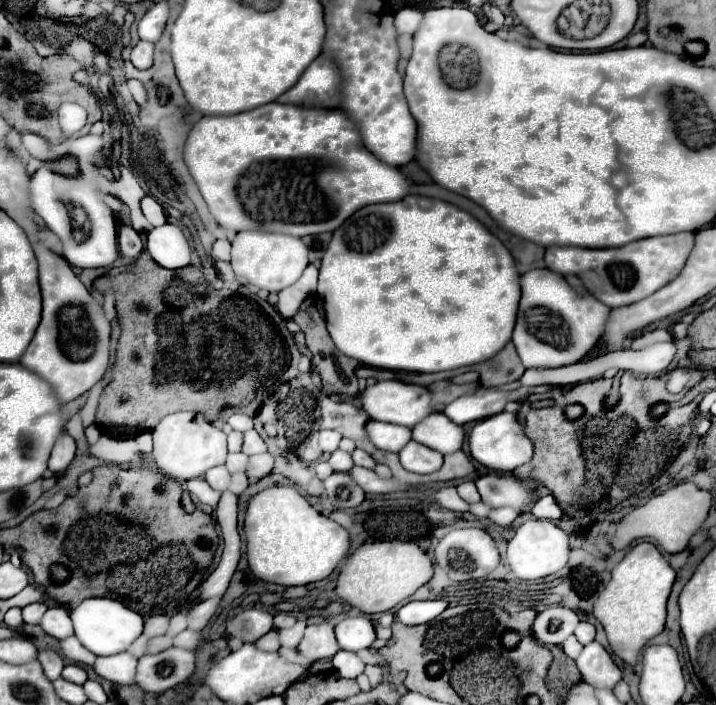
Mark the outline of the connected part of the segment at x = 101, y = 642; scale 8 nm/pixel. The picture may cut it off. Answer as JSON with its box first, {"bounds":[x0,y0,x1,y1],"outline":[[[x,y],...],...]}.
{"bounds":[71,597,143,655],"outline":[[[93,597],[85,599],[79,607],[71,611],[71,621],[75,629],[75,637],[79,643],[89,649],[95,655],[115,655],[127,649],[143,631],[143,617],[131,609],[127,609],[123,603],[107,597]]]}

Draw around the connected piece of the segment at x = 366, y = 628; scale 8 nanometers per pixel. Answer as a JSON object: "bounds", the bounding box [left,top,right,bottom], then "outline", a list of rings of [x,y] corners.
{"bounds":[335,617,375,651],"outline":[[[347,617],[335,627],[335,637],[341,649],[345,651],[361,651],[369,649],[375,641],[375,629],[369,617]]]}

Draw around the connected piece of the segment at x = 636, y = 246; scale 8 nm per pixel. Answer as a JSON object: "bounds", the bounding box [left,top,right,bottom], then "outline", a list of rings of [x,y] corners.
{"bounds":[545,233,693,307],"outline":[[[675,233],[663,237],[639,239],[617,249],[583,249],[583,247],[549,247],[545,251],[545,265],[559,275],[577,275],[589,293],[613,307],[631,305],[649,297],[683,269],[693,249],[693,233]]]}

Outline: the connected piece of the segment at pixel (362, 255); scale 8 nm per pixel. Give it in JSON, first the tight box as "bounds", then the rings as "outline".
{"bounds":[317,195,521,373],"outline":[[[407,195],[405,199],[395,201],[395,203],[367,205],[363,209],[359,209],[333,233],[333,239],[321,259],[317,295],[323,299],[327,331],[331,335],[335,347],[341,353],[345,353],[347,357],[353,357],[365,365],[381,367],[381,369],[437,373],[437,371],[447,371],[447,369],[457,369],[457,367],[487,361],[497,351],[501,351],[505,347],[505,343],[511,339],[511,333],[515,327],[521,289],[519,289],[519,273],[517,273],[511,253],[473,215],[469,215],[467,211],[461,211],[459,207],[445,203],[445,201],[427,199],[427,197],[419,197],[419,195]]]}

